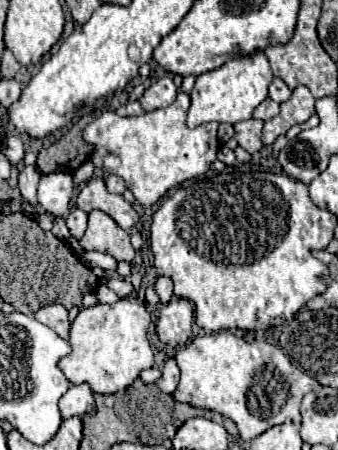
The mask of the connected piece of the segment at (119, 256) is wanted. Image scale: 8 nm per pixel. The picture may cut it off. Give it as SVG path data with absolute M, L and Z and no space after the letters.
M92 210L88 214L88 230L80 240L84 250L96 250L114 256L116 260L132 262L134 248L130 244L130 234L122 230L106 212Z

